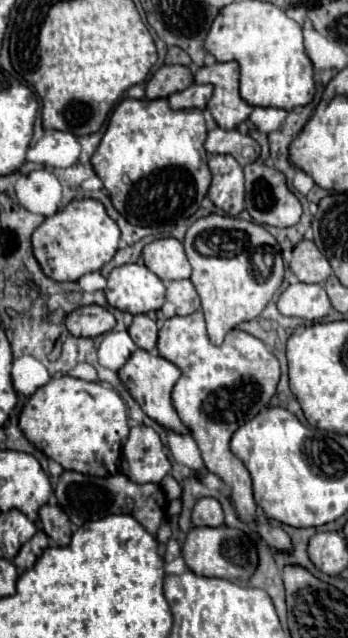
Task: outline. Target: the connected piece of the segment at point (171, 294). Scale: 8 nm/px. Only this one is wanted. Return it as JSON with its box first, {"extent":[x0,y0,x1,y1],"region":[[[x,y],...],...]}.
{"extent":[166,279,200,315],"region":[[[190,279],[168,281],[166,283],[166,301],[176,305],[176,315],[190,315],[200,309],[200,297],[190,283]]]}

